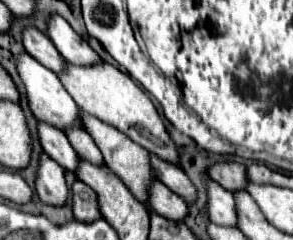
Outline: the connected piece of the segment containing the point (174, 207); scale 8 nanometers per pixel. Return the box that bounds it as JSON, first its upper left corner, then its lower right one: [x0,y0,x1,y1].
[150,182,188,220]

